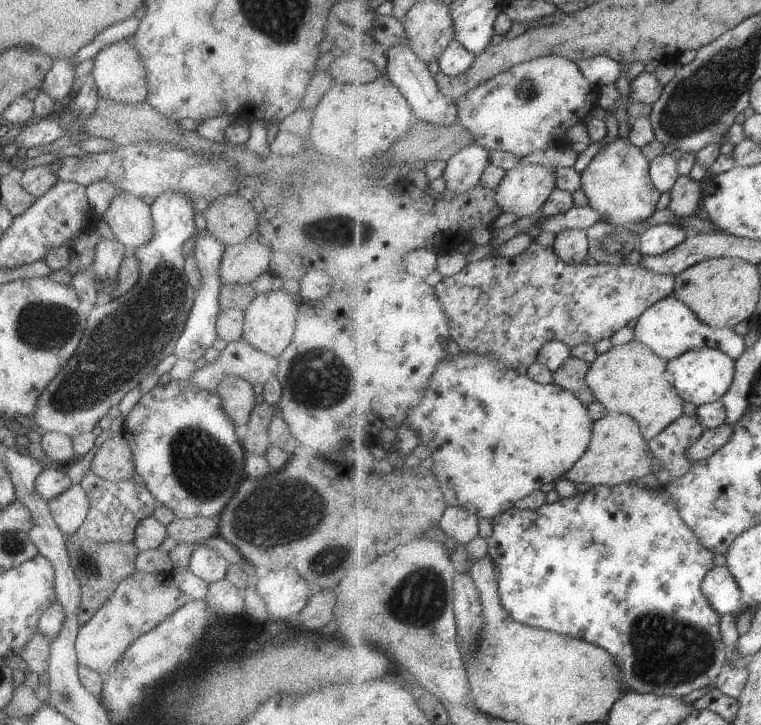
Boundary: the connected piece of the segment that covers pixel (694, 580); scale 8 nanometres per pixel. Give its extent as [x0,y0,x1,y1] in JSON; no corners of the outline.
[489,480,727,697]

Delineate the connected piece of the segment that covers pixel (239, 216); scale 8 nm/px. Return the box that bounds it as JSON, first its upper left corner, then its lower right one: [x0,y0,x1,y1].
[205,194,259,246]

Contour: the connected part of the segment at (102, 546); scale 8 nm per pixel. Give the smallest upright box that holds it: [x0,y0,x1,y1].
[67,533,140,626]

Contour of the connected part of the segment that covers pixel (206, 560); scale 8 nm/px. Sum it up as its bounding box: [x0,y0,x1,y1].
[189,545,231,584]

